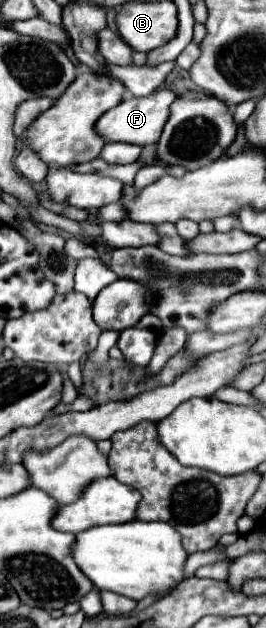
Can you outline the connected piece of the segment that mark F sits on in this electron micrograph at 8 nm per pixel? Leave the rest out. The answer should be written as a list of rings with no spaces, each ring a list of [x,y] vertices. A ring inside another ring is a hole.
[[[157,89],[155,93],[147,97],[131,97],[121,101],[115,109],[109,109],[99,121],[97,129],[101,137],[107,141],[121,141],[121,143],[133,143],[133,145],[153,145],[159,141],[161,131],[169,117],[169,107],[177,99],[177,95],[169,89]]]

